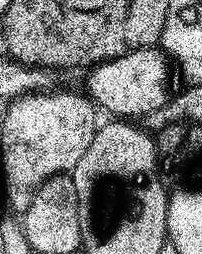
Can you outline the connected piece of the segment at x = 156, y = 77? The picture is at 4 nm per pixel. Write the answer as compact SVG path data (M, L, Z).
M153 46L133 50L95 67L89 73L91 76L85 89L89 97L101 109L103 106L110 116L117 116L122 120L140 120L138 118L145 114L157 115L168 101L166 89L170 86L170 78L166 75L166 62L168 63L167 55Z

